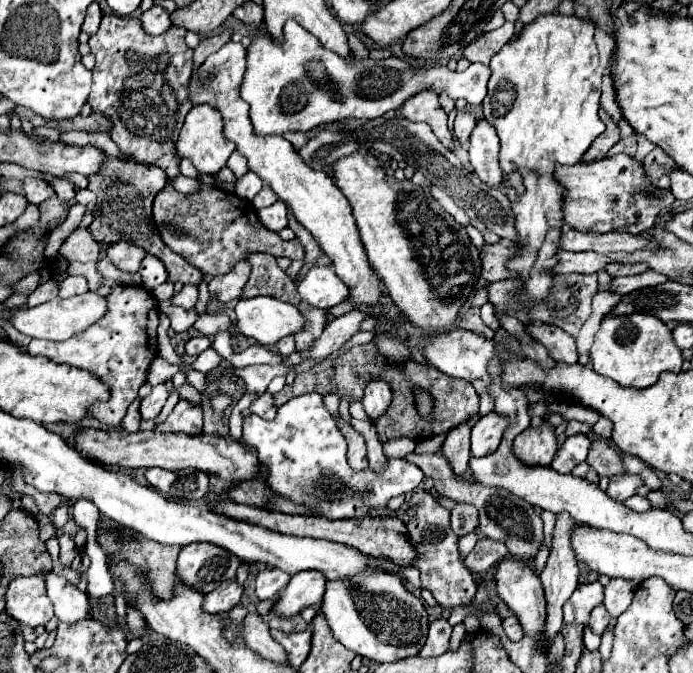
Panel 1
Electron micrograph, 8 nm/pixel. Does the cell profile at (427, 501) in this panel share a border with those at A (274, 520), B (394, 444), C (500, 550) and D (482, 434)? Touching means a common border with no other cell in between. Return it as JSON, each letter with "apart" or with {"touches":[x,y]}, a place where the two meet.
{"A":{"touches":[412,544]},"B":"apart","C":{"touches":[467,568]},"D":"apart"}

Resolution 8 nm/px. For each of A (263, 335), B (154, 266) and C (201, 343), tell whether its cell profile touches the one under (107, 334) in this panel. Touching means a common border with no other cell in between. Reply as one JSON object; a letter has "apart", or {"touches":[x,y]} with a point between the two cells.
{"A":"apart","B":{"touches":[146,289]},"C":"apart"}

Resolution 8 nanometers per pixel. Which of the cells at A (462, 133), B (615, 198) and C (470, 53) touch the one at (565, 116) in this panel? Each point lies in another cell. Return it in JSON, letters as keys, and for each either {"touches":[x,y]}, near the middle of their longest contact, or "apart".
{"A":{"touches":[471,133]},"B":{"touches":[561,184]},"C":{"touches":[500,49]}}

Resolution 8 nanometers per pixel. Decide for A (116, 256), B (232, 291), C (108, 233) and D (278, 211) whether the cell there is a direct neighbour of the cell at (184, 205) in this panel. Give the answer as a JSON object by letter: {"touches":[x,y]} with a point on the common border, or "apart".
{"A":"apart","B":{"touches":[230,270]},"C":{"touches":[163,240]},"D":{"touches":[263,223]}}

